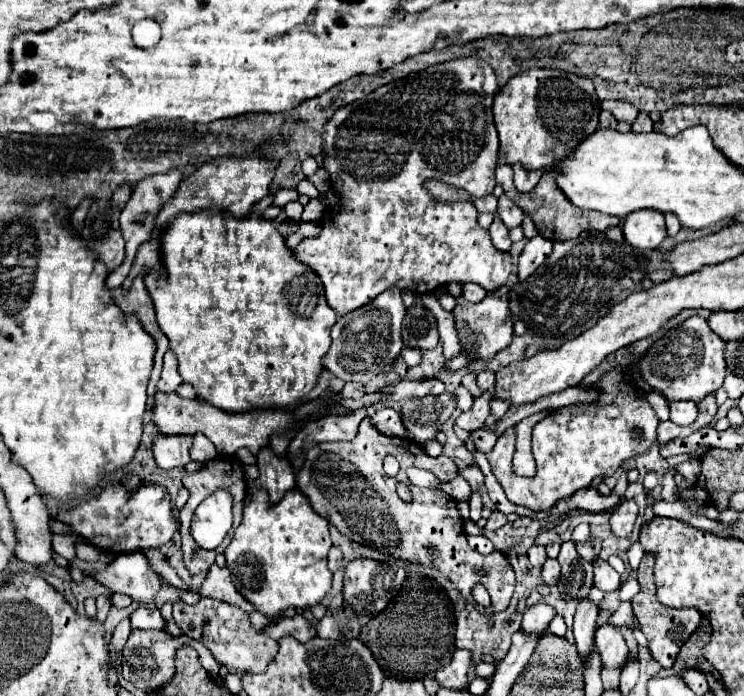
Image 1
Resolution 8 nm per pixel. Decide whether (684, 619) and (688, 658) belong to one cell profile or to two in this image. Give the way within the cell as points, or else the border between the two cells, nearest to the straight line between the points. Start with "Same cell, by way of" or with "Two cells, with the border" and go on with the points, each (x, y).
Two cells, with the border (675, 662), (683, 643), (700, 627), (703, 617)

